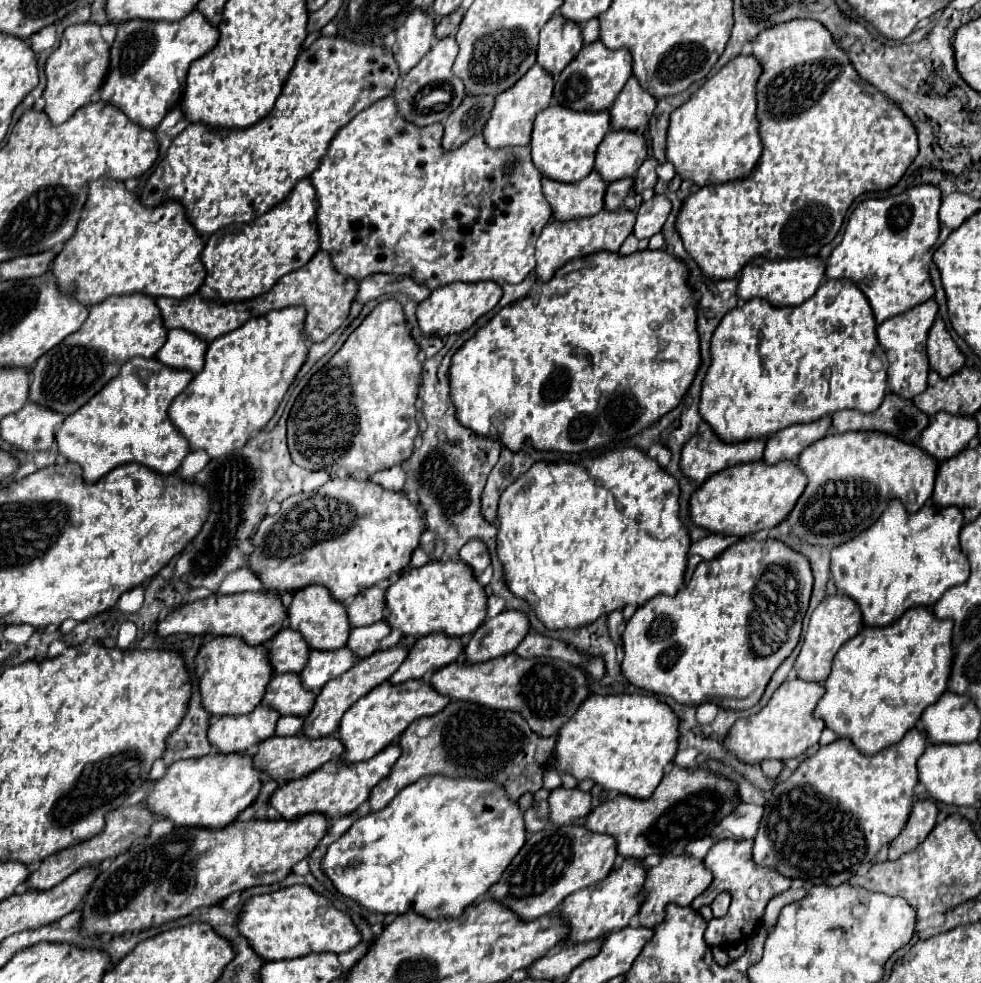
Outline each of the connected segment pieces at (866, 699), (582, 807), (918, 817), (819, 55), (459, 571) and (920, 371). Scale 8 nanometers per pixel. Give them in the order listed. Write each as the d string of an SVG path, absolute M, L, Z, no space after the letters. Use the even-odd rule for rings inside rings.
M911 608L889 626L863 628L839 648L833 658L831 674L823 682L825 694L817 702L813 716L825 720L825 726L839 738L849 738L861 754L877 754L879 750L897 744L907 730L917 726L921 712L941 698L947 688L951 660L951 620L935 618L929 608Z
M555 788L549 796L549 822L555 826L583 824L585 816L591 812L591 794L575 790Z
M929 798L917 800L903 832L889 846L889 860L897 860L903 854L915 850L927 838L927 834L933 830L935 818L937 818L935 802Z
M809 18L775 24L753 40L753 56L761 64L757 120L763 154L747 178L703 186L689 194L675 220L687 254L711 280L737 278L741 268L757 256L767 260L817 256L837 236L851 202L861 194L887 192L917 156L917 134L911 120L877 88L859 78L823 24Z
M435 560L403 572L399 580L387 588L385 606L389 610L385 622L393 630L401 630L405 636L429 636L441 632L449 638L461 638L473 634L485 620L487 596L467 564Z
M927 300L923 304L919 304L917 308L899 314L895 318L885 320L883 324L877 326L877 340L879 346L883 348L887 360L889 360L889 368L887 368L887 384L889 390L897 396L905 396L905 398L915 398L917 394L921 394L927 388L927 374L929 374L929 362L927 362L927 352L925 352L925 340L927 340L927 332L933 326L937 314L937 304L935 300Z

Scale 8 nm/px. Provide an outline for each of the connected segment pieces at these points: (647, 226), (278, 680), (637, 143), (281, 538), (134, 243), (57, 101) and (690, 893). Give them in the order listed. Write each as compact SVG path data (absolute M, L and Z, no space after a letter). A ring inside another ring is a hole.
M653 196L651 200L643 202L637 212L637 222L633 226L633 236L651 238L661 230L667 216L671 212L671 202L665 196Z
M277 674L271 678L261 704L277 710L281 716L303 718L309 714L313 700L315 694L301 686L299 674Z
M611 130L597 148L595 172L607 182L631 178L647 158L645 138L635 132Z
M335 478L313 492L299 492L289 496L281 502L277 514L265 516L251 538L251 542L257 544L257 550L247 554L247 566L257 574L263 590L267 592L293 592L319 584L331 592L333 600L345 602L357 596L361 590L371 588L379 580L401 572L409 564L411 552L417 548L423 530L425 522L421 514L403 492L385 490L371 480Z
M99 178L89 184L87 204L83 206L79 224L71 240L65 242L63 250L53 258L51 272L57 278L57 286L63 294L71 294L85 306L107 300L109 296L145 294L151 298L185 298L199 290L205 280L205 268L199 260L205 242L189 224L185 210L177 202L167 202L157 208L143 208L139 198L125 190L123 182Z
M93 22L65 28L59 48L53 50L53 54L47 58L45 64L47 86L43 90L43 100L45 100L43 112L49 116L51 124L63 124L69 116L75 114L75 110L89 104L95 92L99 90L109 66L109 46L105 44L99 28L101 26ZM81 64L85 66L83 74L79 74Z
M679 854L679 856L665 856L661 860L659 866L647 870L647 880L639 892L639 896L643 898L641 908L637 912L639 918L639 926L645 928L655 928L661 920L663 920L663 910L667 904L679 904L679 906L689 906L707 886L711 884L711 872L705 870L703 860L691 858L687 854Z

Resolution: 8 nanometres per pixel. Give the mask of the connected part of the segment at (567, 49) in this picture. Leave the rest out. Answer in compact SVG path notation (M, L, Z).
M555 14L543 28L537 46L537 64L545 68L547 74L557 76L583 48L581 28L575 22L561 20Z

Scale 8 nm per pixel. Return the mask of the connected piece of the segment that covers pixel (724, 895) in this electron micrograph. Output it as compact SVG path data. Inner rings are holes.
M721 892L713 904L711 904L711 910L715 916L725 916L727 914L727 908L729 908L729 902L731 902L731 894L729 892Z

